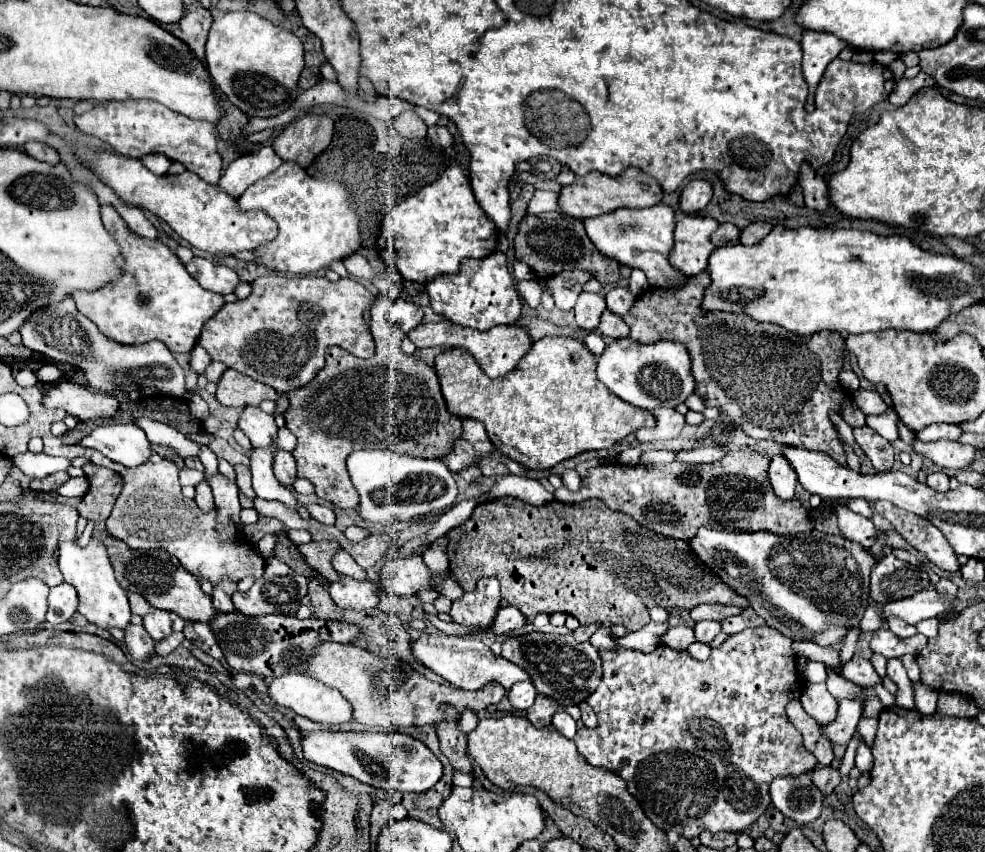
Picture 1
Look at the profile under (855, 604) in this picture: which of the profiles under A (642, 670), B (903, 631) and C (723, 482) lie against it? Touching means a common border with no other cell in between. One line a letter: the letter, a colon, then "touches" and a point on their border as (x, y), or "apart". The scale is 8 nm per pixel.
A: touches (778, 631)
B: apart
C: touches (748, 531)

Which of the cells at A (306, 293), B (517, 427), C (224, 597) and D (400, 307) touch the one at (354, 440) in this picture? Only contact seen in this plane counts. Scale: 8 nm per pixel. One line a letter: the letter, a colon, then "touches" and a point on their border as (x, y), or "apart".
A: touches (344, 349)
B: touches (443, 397)
C: apart
D: touches (390, 321)

